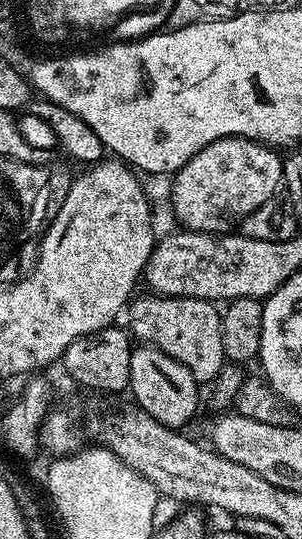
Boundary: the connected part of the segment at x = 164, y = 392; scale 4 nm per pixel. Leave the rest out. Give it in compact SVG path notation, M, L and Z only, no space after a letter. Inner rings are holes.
M139 344L131 351L129 360L129 394L132 394L134 405L140 406L153 420L172 428L183 428L183 425L199 410L200 383L173 356L161 352L156 346Z

